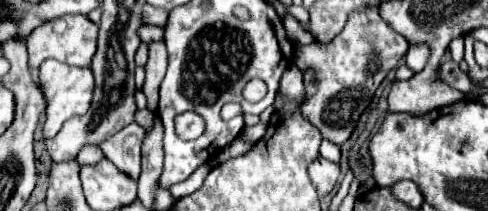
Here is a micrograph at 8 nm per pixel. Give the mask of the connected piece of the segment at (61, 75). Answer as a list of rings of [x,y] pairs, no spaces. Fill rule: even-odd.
[[[48,60],[40,66],[40,86],[46,94],[46,122],[44,122],[44,136],[54,138],[62,124],[74,116],[82,116],[88,112],[94,96],[94,76],[90,68],[76,68],[68,66],[58,60]]]

